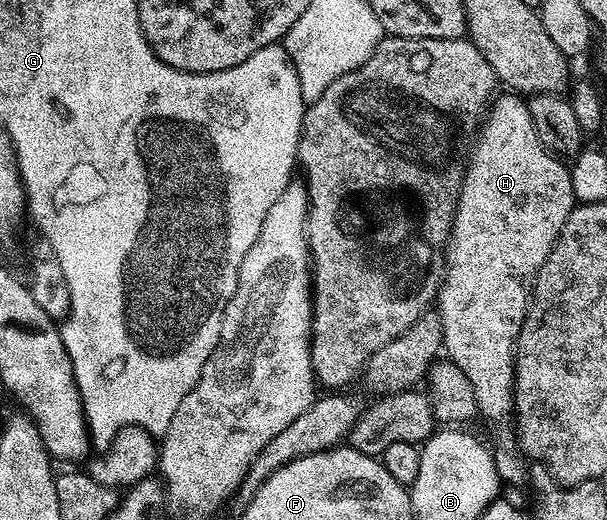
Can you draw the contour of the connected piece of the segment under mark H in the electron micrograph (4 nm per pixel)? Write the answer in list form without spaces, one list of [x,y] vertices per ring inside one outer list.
[[[498,96],[488,106],[487,116],[467,157],[453,230],[449,232],[447,268],[443,273],[436,304],[443,323],[444,352],[448,360],[459,367],[463,375],[467,375],[467,383],[471,383],[475,391],[478,414],[493,424],[492,444],[495,448],[492,454],[495,471],[502,482],[509,486],[525,485],[527,481],[527,458],[519,448],[519,437],[514,426],[505,422],[515,413],[513,363],[517,356],[517,340],[529,310],[533,284],[537,281],[551,247],[557,241],[567,215],[573,210],[575,198],[573,174],[564,160],[552,155],[540,142],[528,104],[520,96],[505,96],[509,97]]]

